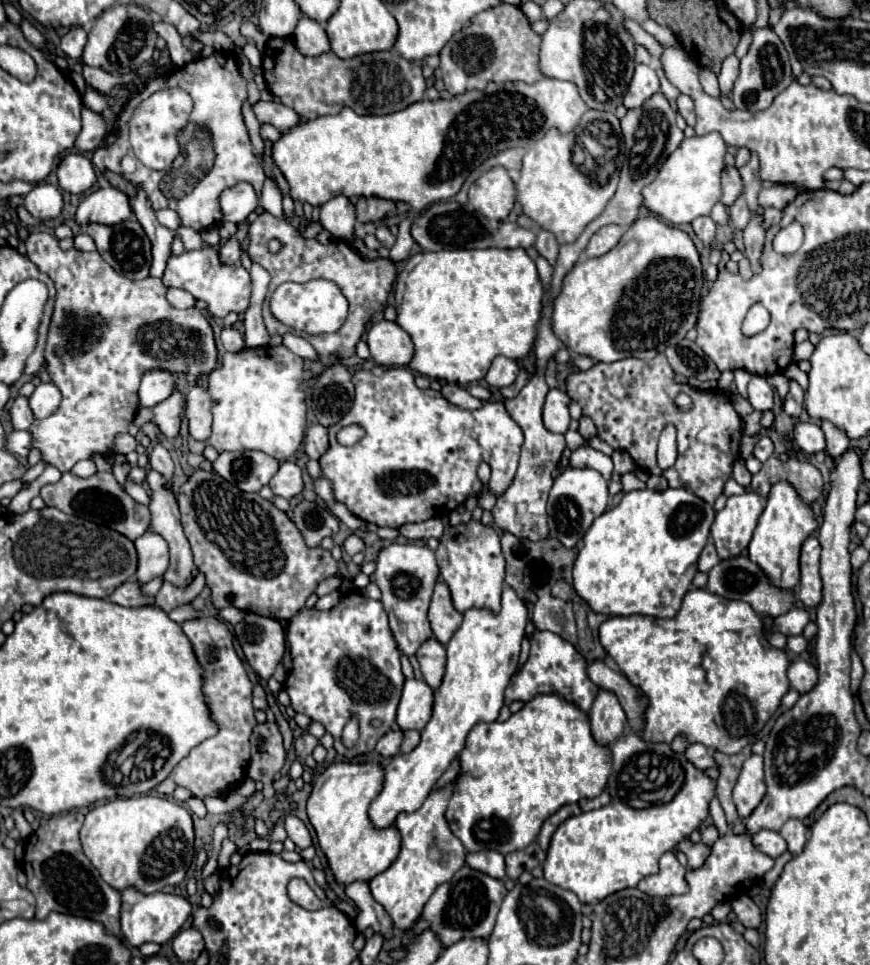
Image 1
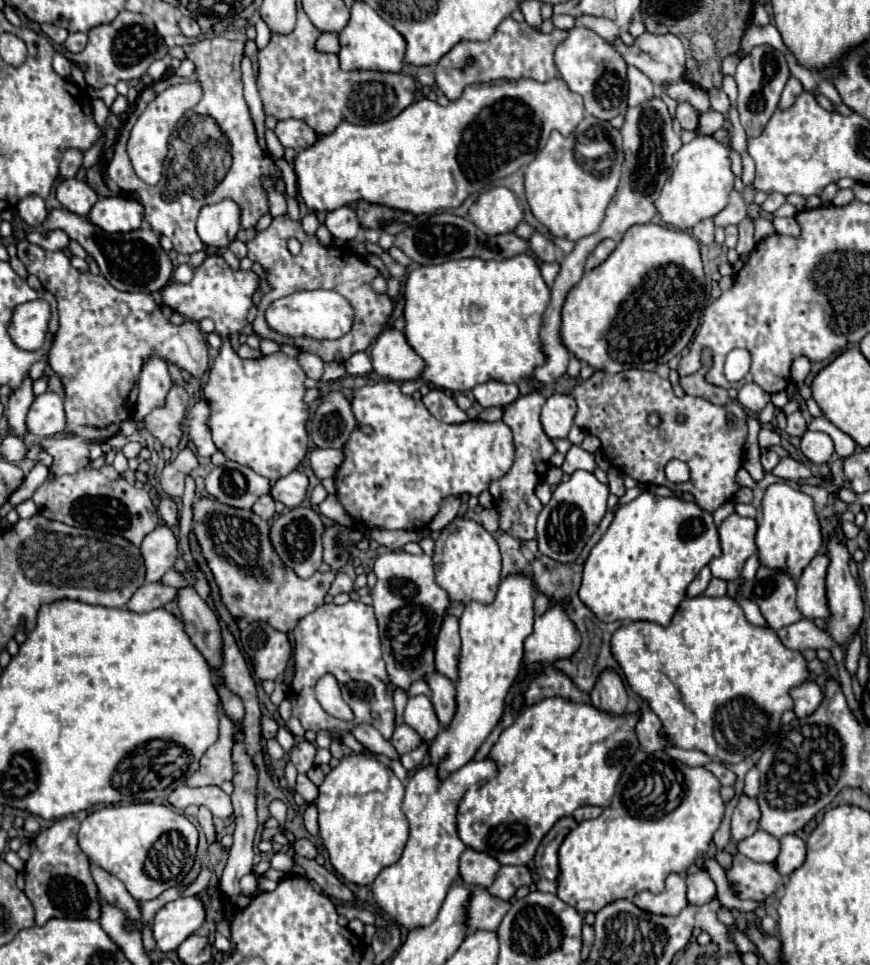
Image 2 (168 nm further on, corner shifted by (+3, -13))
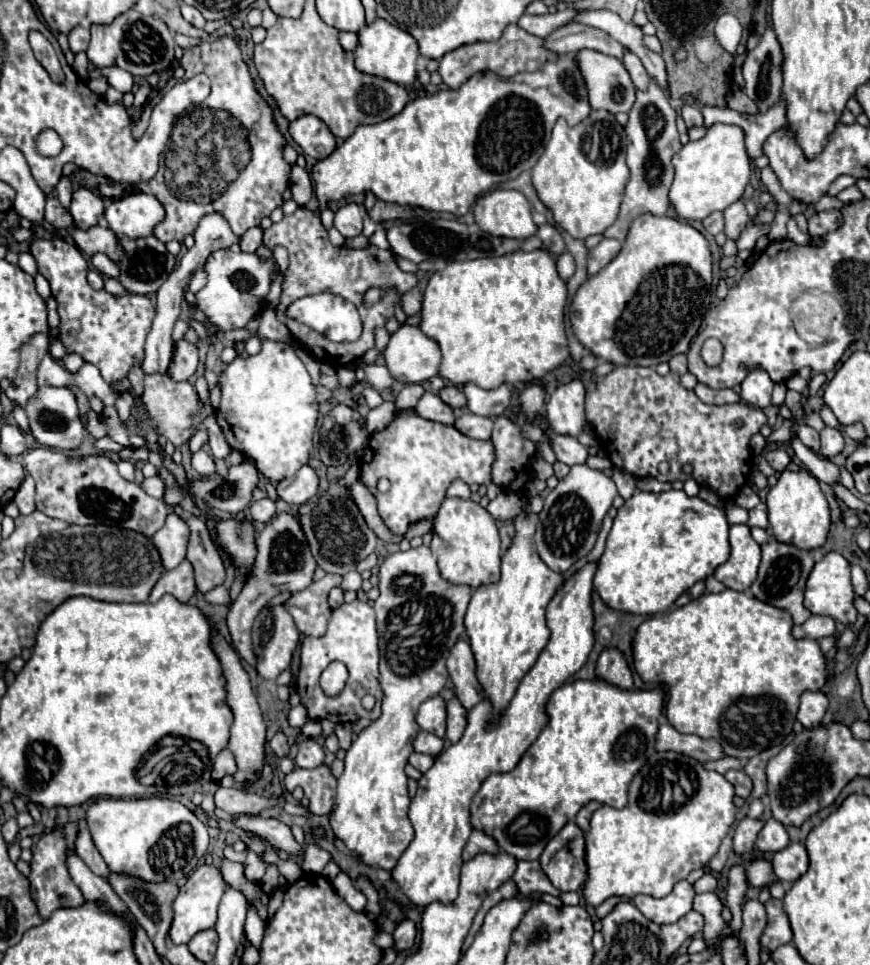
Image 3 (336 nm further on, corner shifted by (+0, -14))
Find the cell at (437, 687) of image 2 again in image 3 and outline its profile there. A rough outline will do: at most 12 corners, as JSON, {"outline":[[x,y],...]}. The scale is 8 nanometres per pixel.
{"outline":[[447,700],[447,738],[457,742],[467,726],[467,710]]}

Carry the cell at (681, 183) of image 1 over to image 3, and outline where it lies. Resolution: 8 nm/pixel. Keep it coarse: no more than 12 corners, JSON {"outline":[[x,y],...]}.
{"outline":[[715,124],[675,156],[679,220],[737,202],[751,158],[739,126]]}

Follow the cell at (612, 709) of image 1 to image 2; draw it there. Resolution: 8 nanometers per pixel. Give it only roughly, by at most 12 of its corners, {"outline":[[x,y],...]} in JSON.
{"outline":[[612,669],[598,675],[590,701],[598,709],[624,713],[628,693]]}

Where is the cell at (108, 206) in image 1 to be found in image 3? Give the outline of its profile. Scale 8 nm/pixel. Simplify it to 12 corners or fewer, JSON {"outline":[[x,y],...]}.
{"outline":[[139,192],[111,200],[103,216],[117,236],[153,234],[165,210]]}

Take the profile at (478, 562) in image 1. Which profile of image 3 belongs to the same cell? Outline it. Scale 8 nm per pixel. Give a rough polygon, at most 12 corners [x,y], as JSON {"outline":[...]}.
{"outline":[[445,498],[431,552],[455,586],[497,582],[501,542],[491,514]]}

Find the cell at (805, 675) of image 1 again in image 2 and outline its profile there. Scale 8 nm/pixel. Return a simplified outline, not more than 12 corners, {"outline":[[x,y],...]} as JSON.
{"outline":[[814,681],[794,687],[794,713],[812,715],[822,703],[822,689]]}

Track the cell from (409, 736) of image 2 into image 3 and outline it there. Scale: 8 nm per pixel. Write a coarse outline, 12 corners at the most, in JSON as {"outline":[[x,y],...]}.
{"outline":[[419,732],[413,740],[415,752],[437,756],[443,740],[429,732]]}

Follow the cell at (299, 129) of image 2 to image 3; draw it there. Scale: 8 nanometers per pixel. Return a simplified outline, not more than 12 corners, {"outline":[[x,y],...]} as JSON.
{"outline":[[315,116],[289,124],[303,154],[319,160],[335,148],[335,136]]}

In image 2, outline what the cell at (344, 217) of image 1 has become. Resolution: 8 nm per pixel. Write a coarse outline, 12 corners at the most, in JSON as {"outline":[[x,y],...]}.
{"outline":[[350,207],[326,215],[326,227],[340,241],[356,239],[360,223]]}

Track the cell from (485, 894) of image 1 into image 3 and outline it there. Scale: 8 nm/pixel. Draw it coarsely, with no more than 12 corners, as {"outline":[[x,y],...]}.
{"outline":[[537,860],[518,861],[513,879],[521,898],[559,890],[545,878]]}

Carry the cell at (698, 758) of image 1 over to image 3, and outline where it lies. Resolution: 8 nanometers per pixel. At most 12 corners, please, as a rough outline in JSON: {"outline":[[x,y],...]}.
{"outline":[[727,770],[735,794],[747,798],[751,778],[743,770]]}

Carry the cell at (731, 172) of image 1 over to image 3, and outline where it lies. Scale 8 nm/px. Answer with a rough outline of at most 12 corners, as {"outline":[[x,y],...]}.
{"outline":[[743,202],[725,208],[725,234],[737,240],[749,220]]}

